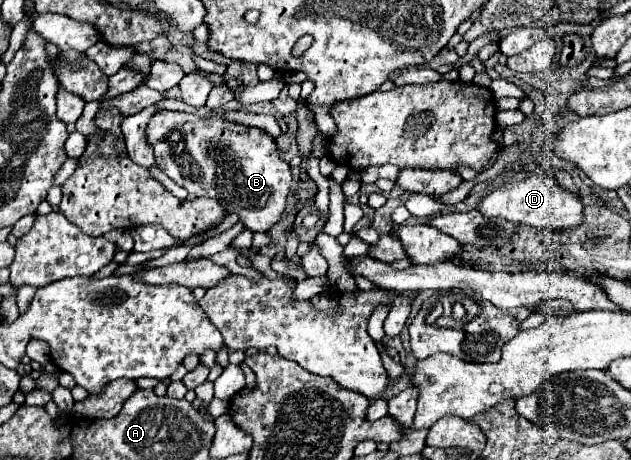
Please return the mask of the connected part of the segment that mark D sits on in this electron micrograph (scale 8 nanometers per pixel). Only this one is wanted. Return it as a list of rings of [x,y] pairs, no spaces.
[[[532,175],[522,181],[510,181],[502,183],[494,191],[490,191],[486,197],[480,199],[478,211],[484,217],[502,217],[510,223],[525,224],[542,229],[568,229],[582,223],[582,201],[574,197],[572,193],[558,187],[556,179],[552,175]]]

